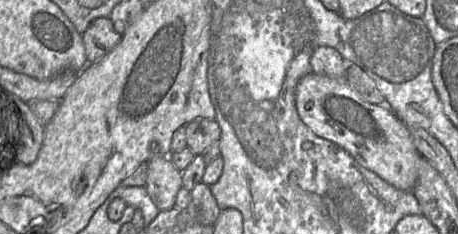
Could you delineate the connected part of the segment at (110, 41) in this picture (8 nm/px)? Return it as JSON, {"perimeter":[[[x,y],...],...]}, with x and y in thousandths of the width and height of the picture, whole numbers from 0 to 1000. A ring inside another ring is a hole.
{"perimeter":[[[238,73],[203,85],[179,145],[181,192],[192,269],[201,274],[225,248],[264,171]]]}

